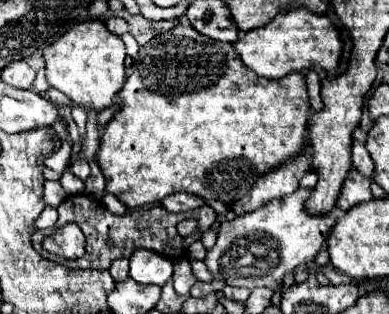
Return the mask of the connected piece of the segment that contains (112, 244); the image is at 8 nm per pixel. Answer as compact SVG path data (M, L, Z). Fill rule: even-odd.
M75 194L75 196L67 196L61 206L59 206L59 220L57 224L52 228L36 229L31 238L32 245L41 254L43 258L49 258L53 262L59 262L67 268L83 268L83 270L107 270L111 266L113 260L117 258L129 258L133 248L147 248L147 250L153 250L153 252L159 252L171 260L177 260L181 256L187 254L187 246L193 244L195 240L201 238L201 232L209 230L211 224L217 220L217 212L211 208L211 206L203 206L203 208L197 208L195 212L191 214L171 214L167 212L163 206L155 206L151 210L137 210L137 212L127 212L123 216L115 216L111 214L105 204L97 198L91 198L87 194ZM183 218L197 218L201 220L201 230L197 230L193 236L179 236L175 226L177 222L181 222ZM69 222L75 222L85 238L87 238L87 252L83 258L79 260L65 260L65 258L59 258L59 256L53 256L45 250L42 246L42 241L45 237L53 234L57 230L57 226L65 226Z

